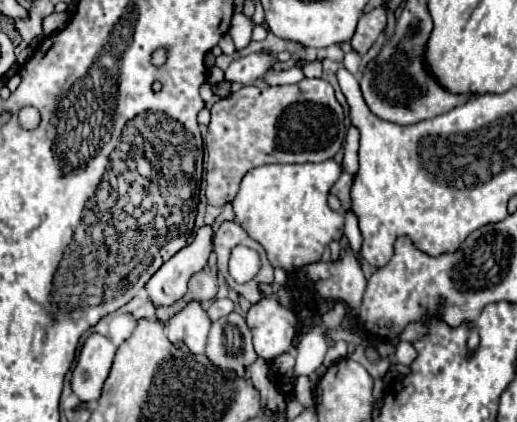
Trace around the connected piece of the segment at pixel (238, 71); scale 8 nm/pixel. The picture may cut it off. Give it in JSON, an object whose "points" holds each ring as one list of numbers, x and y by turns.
{"points":[[267,51,253,53,253,55,247,55,247,57,237,57,227,67,225,79,229,83,251,85,251,83,255,83,257,79,261,79,267,73,271,63,273,63,273,55,269,55]]}

